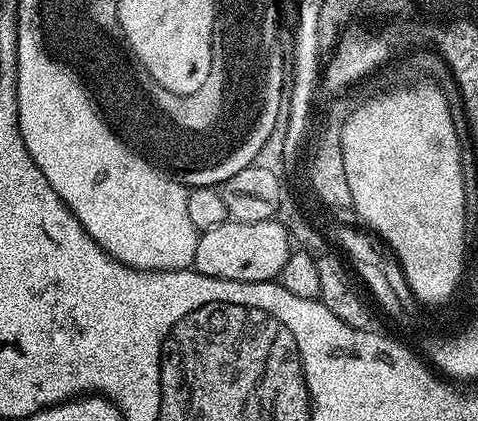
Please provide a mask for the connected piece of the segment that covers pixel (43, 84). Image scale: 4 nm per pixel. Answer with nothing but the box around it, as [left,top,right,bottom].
[17,31,199,270]

